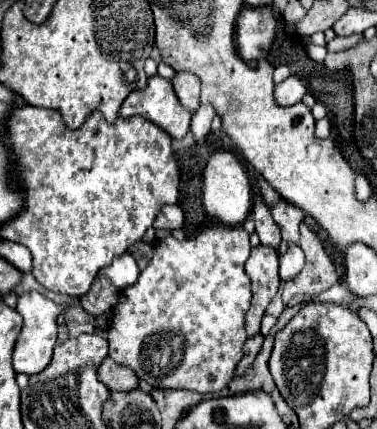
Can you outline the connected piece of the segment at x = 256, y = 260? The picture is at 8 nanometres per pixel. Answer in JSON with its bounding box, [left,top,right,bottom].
[246,245,280,337]

